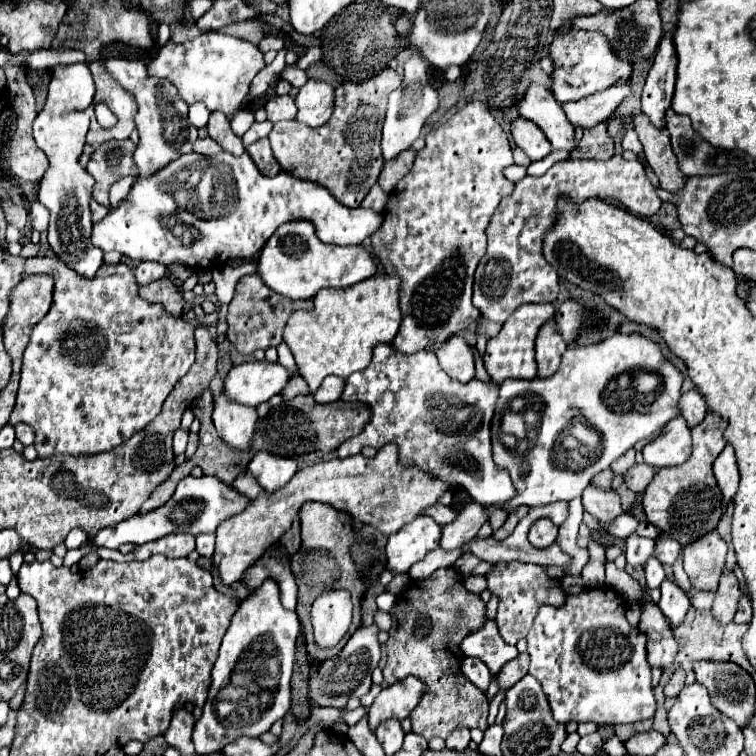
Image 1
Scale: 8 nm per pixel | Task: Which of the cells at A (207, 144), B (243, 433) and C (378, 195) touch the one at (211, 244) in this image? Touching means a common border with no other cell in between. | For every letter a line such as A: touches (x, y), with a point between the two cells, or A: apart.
A: touches (207, 156)
B: apart
C: touches (370, 208)

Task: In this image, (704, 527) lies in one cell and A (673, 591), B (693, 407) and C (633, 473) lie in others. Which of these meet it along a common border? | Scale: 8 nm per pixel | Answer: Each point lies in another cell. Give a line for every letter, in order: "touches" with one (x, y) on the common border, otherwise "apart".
A: apart
B: touches (701, 421)
C: touches (651, 481)

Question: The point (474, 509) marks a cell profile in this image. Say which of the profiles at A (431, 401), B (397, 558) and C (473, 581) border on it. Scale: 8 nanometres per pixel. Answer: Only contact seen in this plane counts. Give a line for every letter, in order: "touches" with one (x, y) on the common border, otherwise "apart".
A: touches (478, 502)
B: touches (441, 536)
C: apart

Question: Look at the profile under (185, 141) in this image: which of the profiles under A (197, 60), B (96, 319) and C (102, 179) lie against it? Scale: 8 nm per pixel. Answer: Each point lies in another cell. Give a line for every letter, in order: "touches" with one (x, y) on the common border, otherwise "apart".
A: touches (168, 81)
B: apart
C: touches (132, 160)

